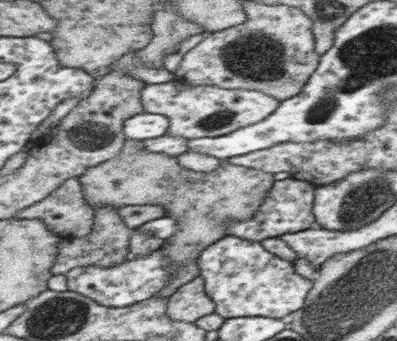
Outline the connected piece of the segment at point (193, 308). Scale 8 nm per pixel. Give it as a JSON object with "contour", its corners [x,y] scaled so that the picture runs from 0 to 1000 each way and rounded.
{"contour":[[[501,806],[423,871],[418,924],[441,944],[491,950],[542,906],[537,871],[516,850],[516,815]]]}

